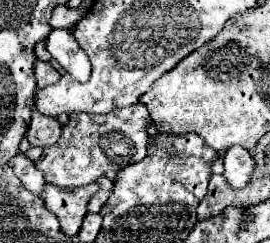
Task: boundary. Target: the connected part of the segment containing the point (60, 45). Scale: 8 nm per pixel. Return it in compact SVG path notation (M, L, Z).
M66 28L52 30L50 36L46 38L46 48L48 48L50 56L54 60L58 60L58 64L68 74L72 74L74 80L86 82L90 78L90 70L92 70L90 60L82 52L82 48L78 46L78 42L74 40L70 30L66 30Z

